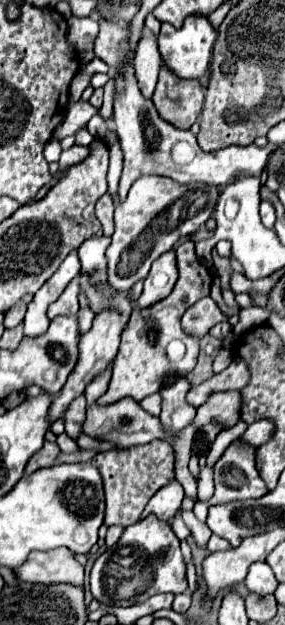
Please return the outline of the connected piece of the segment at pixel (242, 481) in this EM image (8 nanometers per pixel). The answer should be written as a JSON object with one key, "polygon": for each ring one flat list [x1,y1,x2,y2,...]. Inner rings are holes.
{"polygon":[[244,440,230,442,230,446,214,464,214,484,216,492,210,502,202,502,202,508,216,502,264,496,268,490,256,470,256,446,250,446]]}

